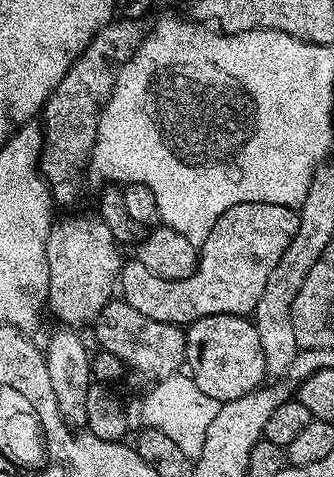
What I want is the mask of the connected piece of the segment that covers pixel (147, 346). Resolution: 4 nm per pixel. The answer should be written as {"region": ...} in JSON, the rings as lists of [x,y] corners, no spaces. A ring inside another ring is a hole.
{"region":[[[111,299],[94,320],[93,329],[101,350],[121,359],[127,368],[133,368],[147,381],[159,381],[177,374],[187,362],[185,330],[179,324],[147,318],[123,299]]]}

